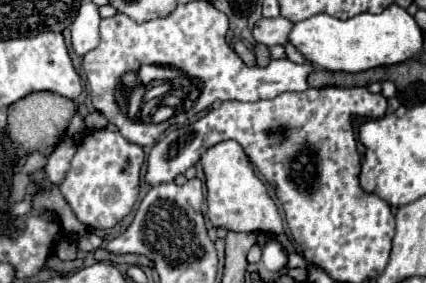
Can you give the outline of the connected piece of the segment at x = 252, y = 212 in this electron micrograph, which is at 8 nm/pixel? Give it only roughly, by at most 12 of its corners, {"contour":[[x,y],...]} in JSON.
{"contour":[[235,140],[201,156],[207,216],[233,232],[283,232]]}

